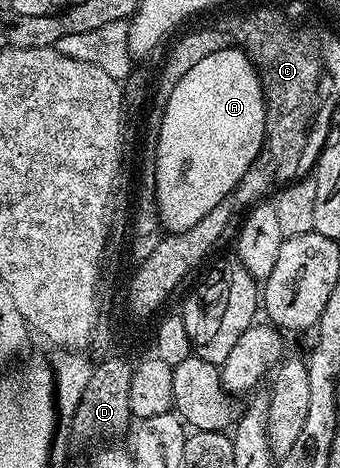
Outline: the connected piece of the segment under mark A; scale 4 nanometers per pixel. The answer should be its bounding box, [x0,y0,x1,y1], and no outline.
[155,48,265,232]

